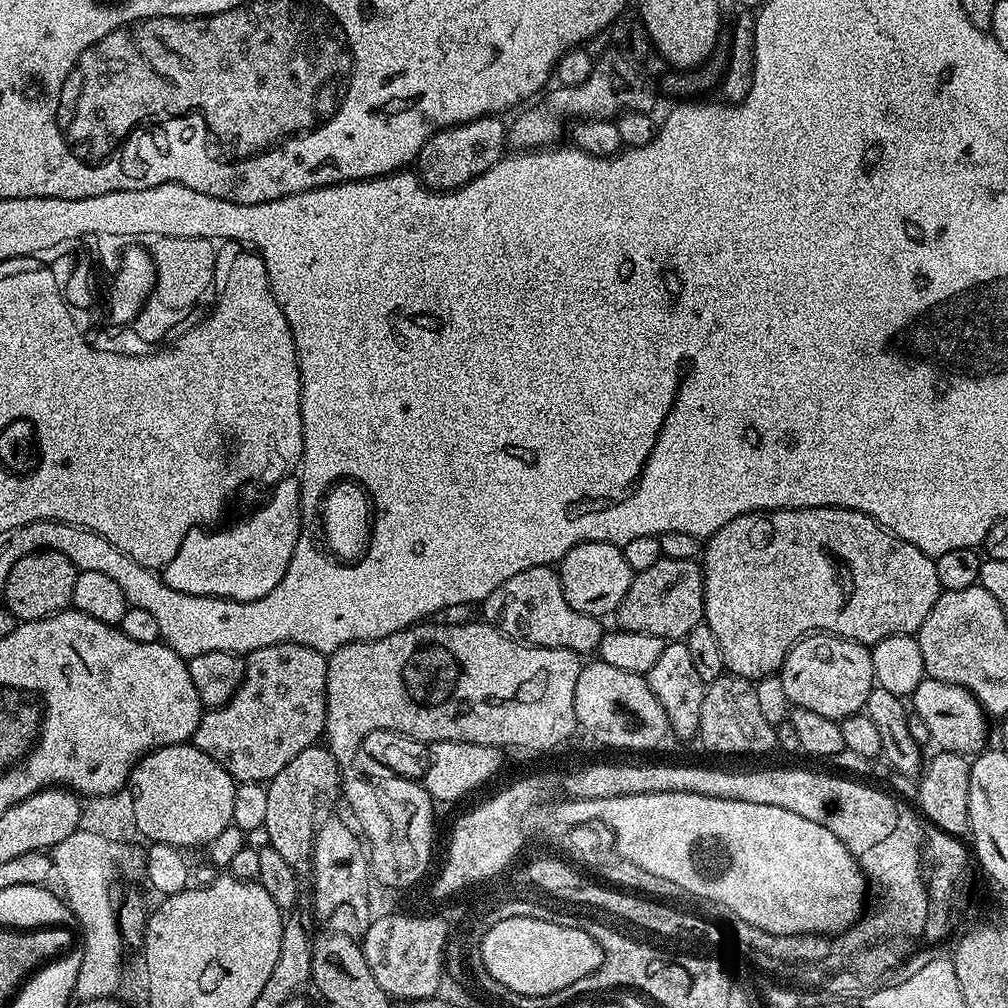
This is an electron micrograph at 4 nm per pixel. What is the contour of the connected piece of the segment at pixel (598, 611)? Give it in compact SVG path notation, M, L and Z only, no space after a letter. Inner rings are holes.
M586 542L571 548L558 561L558 575L562 594L566 594L566 602L570 602L574 610L597 618L605 618L604 616L611 617L622 602L622 598L626 598L626 590L630 590L634 573L626 562L623 551L617 545Z

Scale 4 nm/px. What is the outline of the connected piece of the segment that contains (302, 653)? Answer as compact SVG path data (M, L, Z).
M301 644L262 646L262 650L247 653L244 677L238 690L220 708L213 708L201 715L191 743L202 750L202 754L210 754L210 758L225 768L235 781L269 782L302 750L315 745L324 736L327 669L325 653Z

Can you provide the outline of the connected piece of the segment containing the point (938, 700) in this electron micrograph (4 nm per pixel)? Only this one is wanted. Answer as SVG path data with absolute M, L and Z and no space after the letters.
M925 678L918 682L918 690L912 692L910 708L914 715L926 722L931 743L937 749L961 754L979 754L985 751L989 717L974 694L967 692L962 686Z

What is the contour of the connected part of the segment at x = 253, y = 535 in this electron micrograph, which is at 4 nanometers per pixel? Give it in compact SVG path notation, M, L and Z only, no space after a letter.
M284 476L271 490L264 505L226 528L206 532L207 529L198 527L188 531L174 558L161 571L164 584L191 596L218 596L236 601L265 597L285 576L301 528L299 479Z

